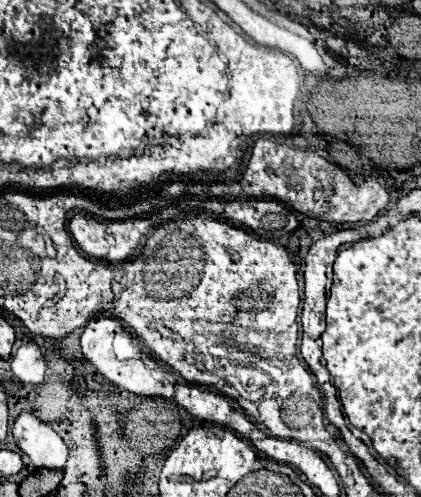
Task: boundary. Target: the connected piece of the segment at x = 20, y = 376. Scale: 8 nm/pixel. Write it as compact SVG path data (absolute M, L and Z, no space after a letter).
M24 343L18 347L16 355L10 361L12 373L18 381L28 385L40 385L44 381L46 363L42 357L42 351L36 343Z

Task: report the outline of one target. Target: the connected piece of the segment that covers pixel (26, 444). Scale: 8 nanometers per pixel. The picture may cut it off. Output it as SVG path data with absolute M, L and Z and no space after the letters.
M22 413L14 423L14 441L28 455L36 469L64 469L68 459L66 443L60 435L30 413Z

